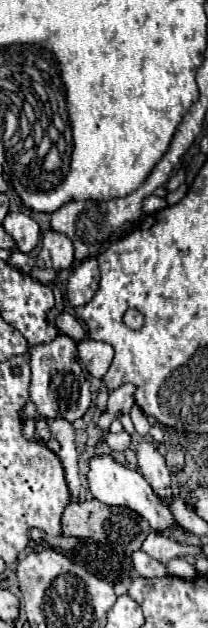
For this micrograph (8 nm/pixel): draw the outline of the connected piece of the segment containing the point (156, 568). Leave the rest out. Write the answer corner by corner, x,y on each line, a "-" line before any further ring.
137,550
131,560
133,560
133,568
139,576
145,576
145,578
167,576
167,568
161,562
157,562
155,558
151,558
149,554
141,552
141,550

